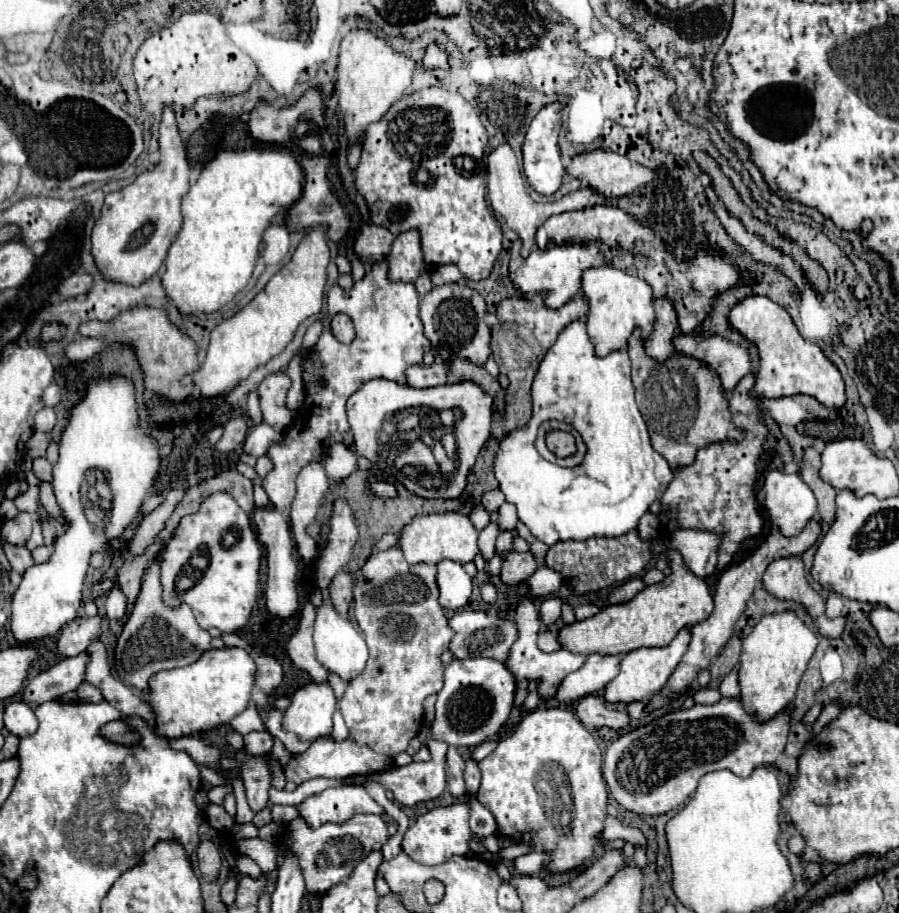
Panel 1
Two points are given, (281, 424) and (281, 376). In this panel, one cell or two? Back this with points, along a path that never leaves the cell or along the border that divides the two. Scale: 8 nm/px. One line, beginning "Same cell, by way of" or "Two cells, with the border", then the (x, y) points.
Same cell, by way of (270, 409)

